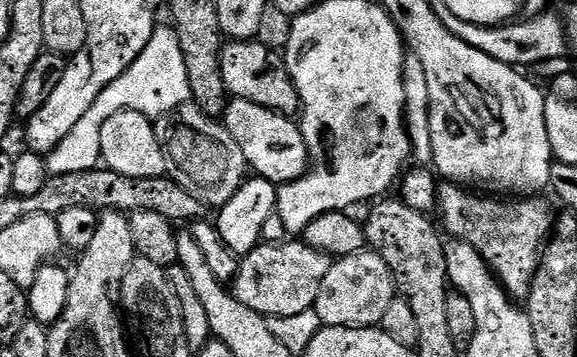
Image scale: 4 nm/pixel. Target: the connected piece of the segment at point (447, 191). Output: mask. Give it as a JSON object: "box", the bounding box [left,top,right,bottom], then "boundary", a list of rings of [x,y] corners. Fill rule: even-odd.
{"box":[436,184,552,300],"boundary":[[[441,184],[437,187],[436,213],[441,213],[440,225],[445,225],[444,233],[450,239],[458,242],[471,244],[479,256],[488,264],[493,275],[501,281],[501,286],[514,300],[524,300],[528,298],[531,292],[531,280],[537,271],[537,265],[541,259],[541,251],[547,241],[552,229],[551,214],[549,218],[549,206],[537,196],[513,196],[506,200],[501,196],[485,196],[489,198],[480,198],[480,193],[472,189],[458,186],[456,184]]]}

